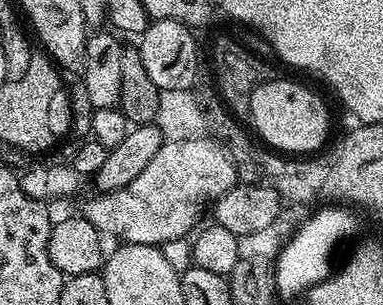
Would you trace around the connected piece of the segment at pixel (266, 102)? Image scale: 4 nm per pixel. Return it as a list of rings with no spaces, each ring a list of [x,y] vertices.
[[[261,80],[256,90],[250,95],[248,117],[256,128],[255,136],[265,146],[279,151],[284,155],[312,155],[325,148],[324,140],[328,137],[328,105],[312,89],[299,85],[296,81]]]

